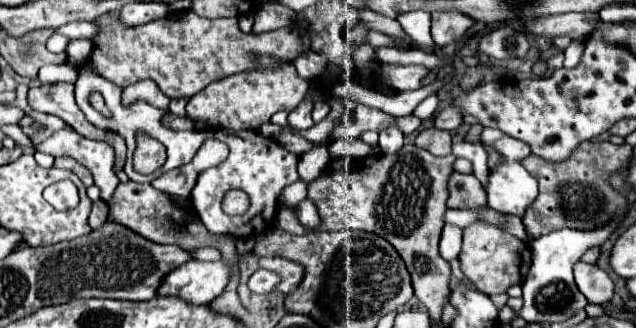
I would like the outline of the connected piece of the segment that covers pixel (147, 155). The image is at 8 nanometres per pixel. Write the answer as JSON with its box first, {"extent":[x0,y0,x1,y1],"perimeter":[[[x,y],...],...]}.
{"extent":[134,134,166,174],"perimeter":[[[138,134],[136,146],[138,146],[138,152],[134,152],[134,170],[136,172],[152,174],[164,164],[166,152],[158,140],[150,138],[148,134]]]}

